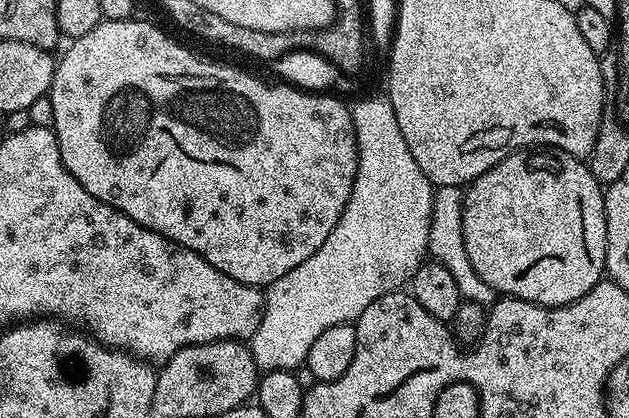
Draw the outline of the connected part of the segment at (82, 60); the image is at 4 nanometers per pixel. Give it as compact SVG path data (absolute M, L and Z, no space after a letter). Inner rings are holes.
M140 18L102 19L95 30L83 34L83 38L72 41L68 46L70 48L56 61L48 98L54 111L52 129L57 134L63 166L67 166L67 170L77 179L79 186L87 190L87 194L127 214L127 218L139 222L143 227L189 248L211 262L215 270L244 284L273 284L283 278L287 270L295 270L299 262L307 262L307 258L311 258L311 254L315 254L315 250L319 250L319 246L327 242L327 234L335 230L335 222L339 222L351 198L351 190L357 177L357 139L353 113L348 103L345 105L343 101L336 100L333 94L302 91L289 83L264 84L259 77L252 76L249 72L200 60L195 53L176 44L163 29Z

